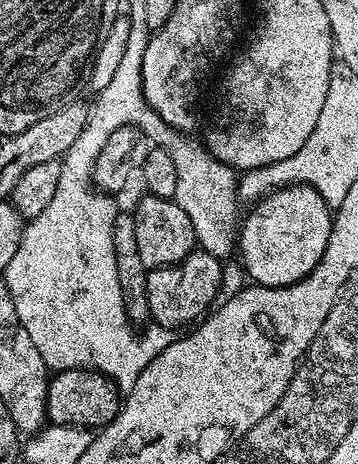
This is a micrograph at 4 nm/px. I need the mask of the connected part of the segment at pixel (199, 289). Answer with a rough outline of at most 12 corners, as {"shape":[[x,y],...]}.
{"shape":[[221,258],[149,269],[148,316],[175,331],[215,306]]}

